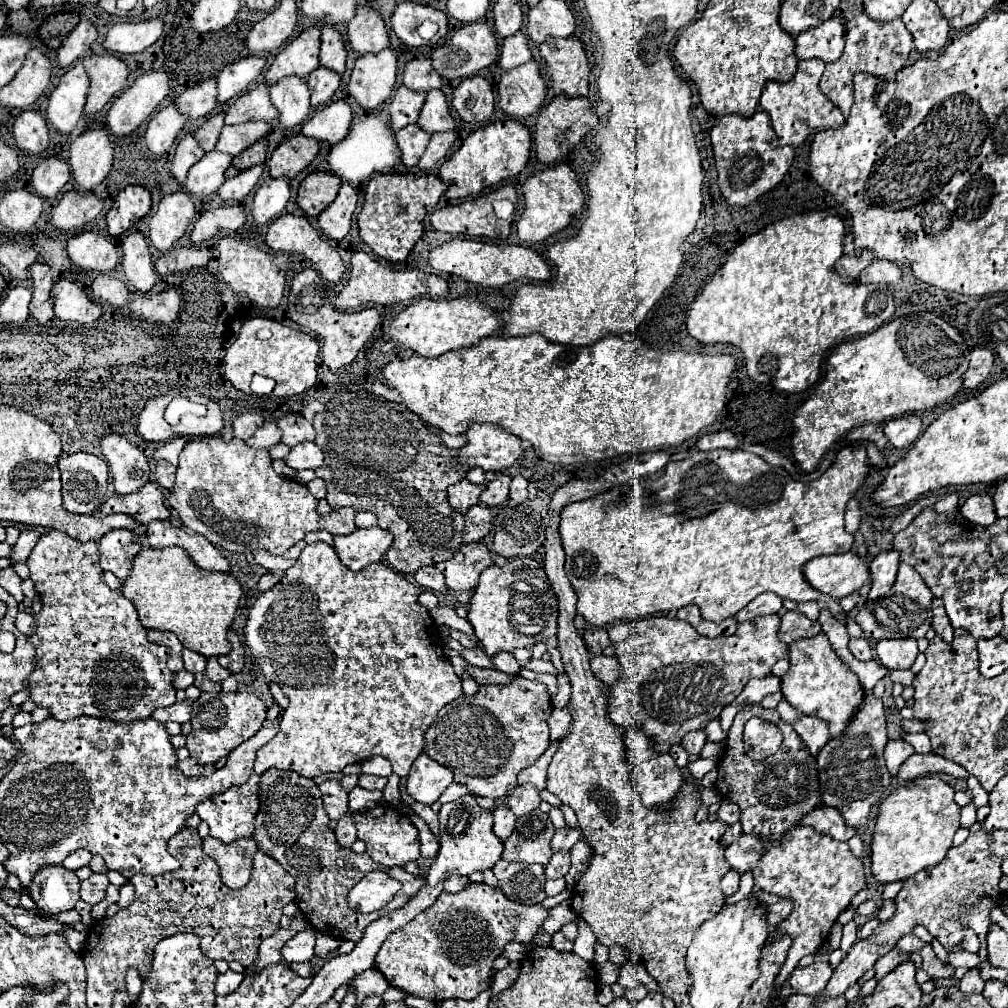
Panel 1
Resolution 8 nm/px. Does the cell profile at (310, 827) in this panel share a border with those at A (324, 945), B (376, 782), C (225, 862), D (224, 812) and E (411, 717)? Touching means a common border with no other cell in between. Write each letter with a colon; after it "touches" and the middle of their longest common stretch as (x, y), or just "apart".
A: touches (329, 935)
B: apart
C: touches (255, 842)
D: touches (258, 806)
E: touches (287, 770)

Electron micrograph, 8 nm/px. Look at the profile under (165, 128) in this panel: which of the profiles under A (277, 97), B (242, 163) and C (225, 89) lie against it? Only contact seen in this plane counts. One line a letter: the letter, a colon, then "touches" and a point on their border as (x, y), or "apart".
A: apart
B: apart
C: apart

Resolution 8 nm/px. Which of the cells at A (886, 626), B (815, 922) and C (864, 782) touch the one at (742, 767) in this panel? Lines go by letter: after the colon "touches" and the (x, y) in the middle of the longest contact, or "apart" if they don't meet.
A: apart
B: touches (769, 837)
C: touches (818, 781)

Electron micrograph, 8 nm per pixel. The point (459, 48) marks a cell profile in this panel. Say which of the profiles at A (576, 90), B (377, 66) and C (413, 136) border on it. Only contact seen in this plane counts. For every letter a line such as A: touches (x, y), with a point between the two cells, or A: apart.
A: apart
B: apart
C: apart

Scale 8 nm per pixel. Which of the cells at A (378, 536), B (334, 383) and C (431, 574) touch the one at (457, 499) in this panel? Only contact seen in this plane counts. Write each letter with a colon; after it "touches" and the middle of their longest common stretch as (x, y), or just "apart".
A: apart
B: touches (448, 500)
C: apart

